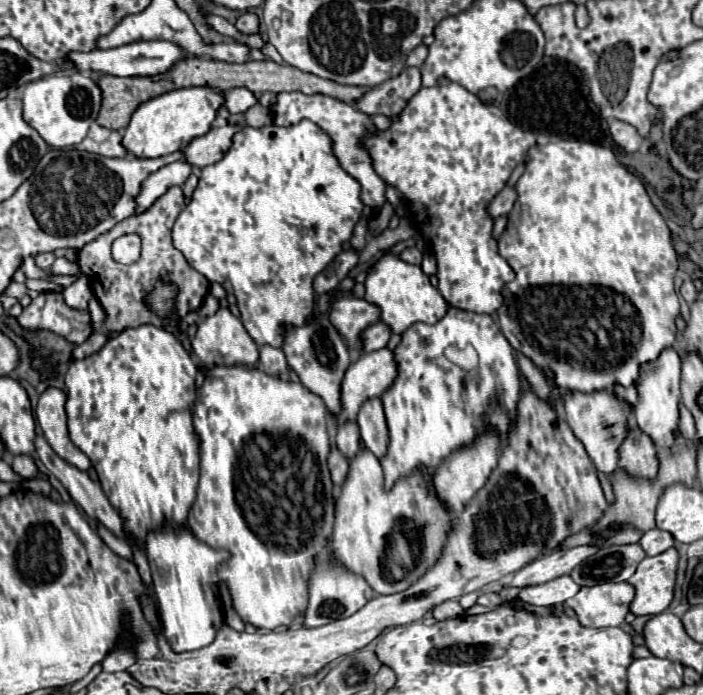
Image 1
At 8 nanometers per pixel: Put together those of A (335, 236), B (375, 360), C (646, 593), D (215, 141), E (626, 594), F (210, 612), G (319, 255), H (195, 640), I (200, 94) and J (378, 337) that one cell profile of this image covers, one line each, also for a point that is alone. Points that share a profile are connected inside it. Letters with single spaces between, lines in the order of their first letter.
A G
B
C
D
E
F H
I
J

